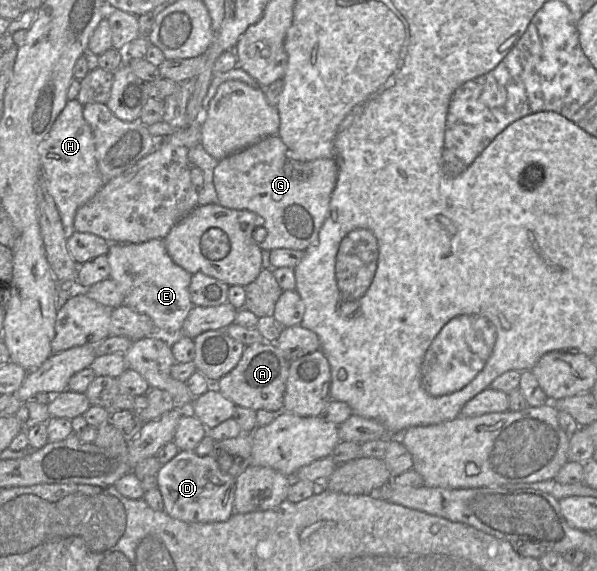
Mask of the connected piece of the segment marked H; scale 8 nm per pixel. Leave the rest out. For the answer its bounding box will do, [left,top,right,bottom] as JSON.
[38,99,103,239]

